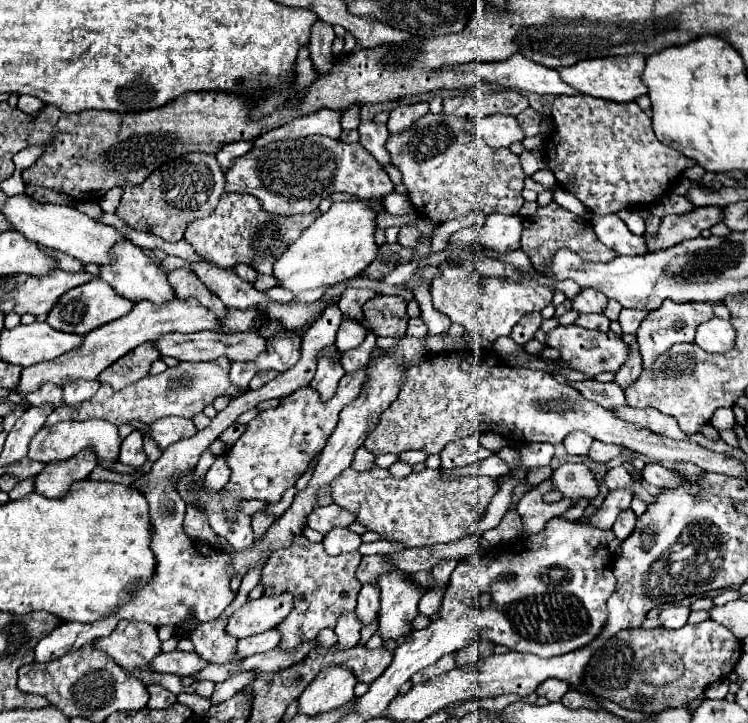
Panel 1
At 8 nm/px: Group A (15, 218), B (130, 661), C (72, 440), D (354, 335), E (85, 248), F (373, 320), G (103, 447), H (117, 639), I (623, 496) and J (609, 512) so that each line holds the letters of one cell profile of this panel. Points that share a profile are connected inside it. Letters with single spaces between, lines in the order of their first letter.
A E
B H
C G
D
F
I J

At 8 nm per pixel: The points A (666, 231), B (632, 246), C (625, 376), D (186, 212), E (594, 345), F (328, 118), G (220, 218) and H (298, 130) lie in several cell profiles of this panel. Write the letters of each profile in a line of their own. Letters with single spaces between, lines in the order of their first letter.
A
B
C
D
E
F H
G

